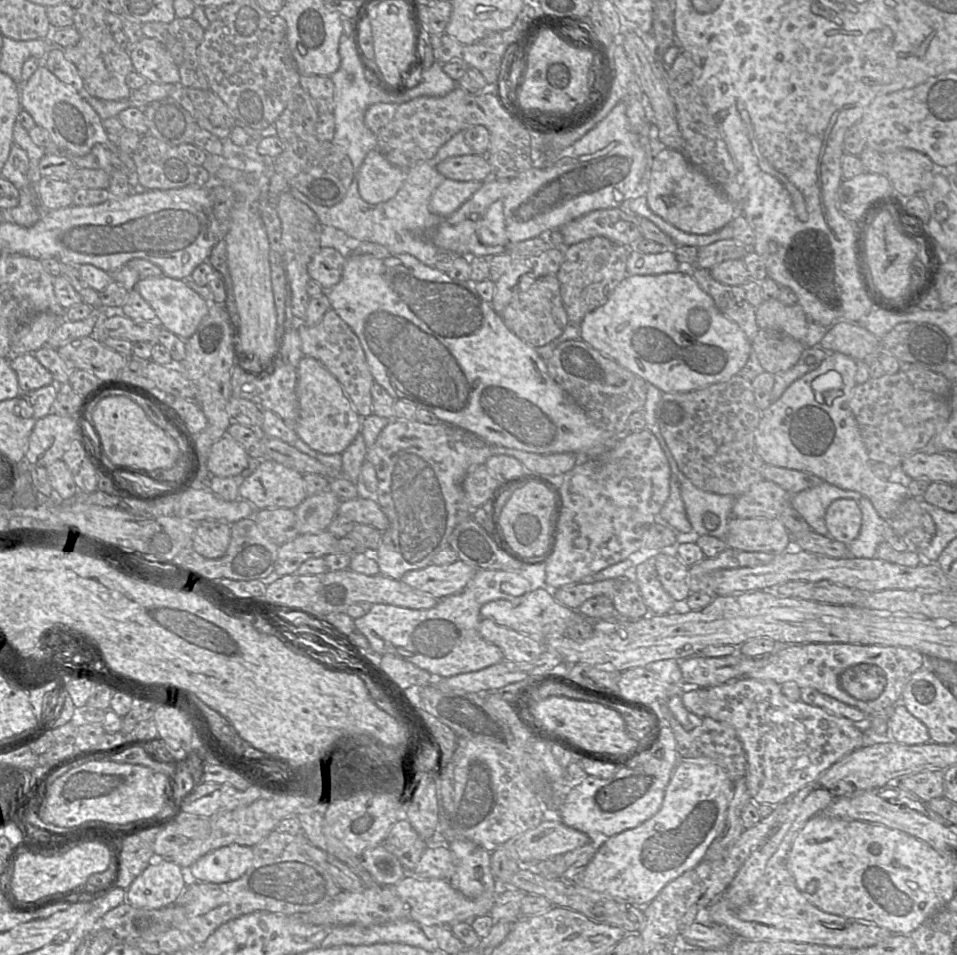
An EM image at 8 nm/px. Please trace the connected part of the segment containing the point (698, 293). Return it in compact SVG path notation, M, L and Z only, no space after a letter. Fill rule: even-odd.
M682 264L682 269L676 272L658 275L627 275L616 286L605 304L589 312L580 322L581 339L622 367L644 379L647 383L654 385L662 393L691 392L718 382L727 381L731 377L738 375L752 351L751 341L739 325L725 316L717 308L712 297L699 286L692 276L694 268L693 265Z

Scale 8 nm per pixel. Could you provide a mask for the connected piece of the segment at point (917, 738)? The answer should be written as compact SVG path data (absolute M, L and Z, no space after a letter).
M899 702L889 720L888 737L876 742L897 742L905 745L920 745L930 742L927 727Z

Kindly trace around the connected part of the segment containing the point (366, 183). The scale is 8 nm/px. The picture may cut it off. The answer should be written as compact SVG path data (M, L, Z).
M378 149L371 150L359 170L359 194L370 204L386 202L400 190L406 174L407 169L391 164Z

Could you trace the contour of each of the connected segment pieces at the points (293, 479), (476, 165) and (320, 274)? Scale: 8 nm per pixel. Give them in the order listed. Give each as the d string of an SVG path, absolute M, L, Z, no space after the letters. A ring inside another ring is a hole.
M262 459L250 476L239 479L239 498L249 502L255 510L266 508L295 509L306 497L303 475L270 459Z
M486 155L449 157L441 161L436 168L446 179L457 181L486 181L492 176L492 167Z
M321 247L308 265L308 274L324 290L336 286L341 278L346 257L333 247Z

